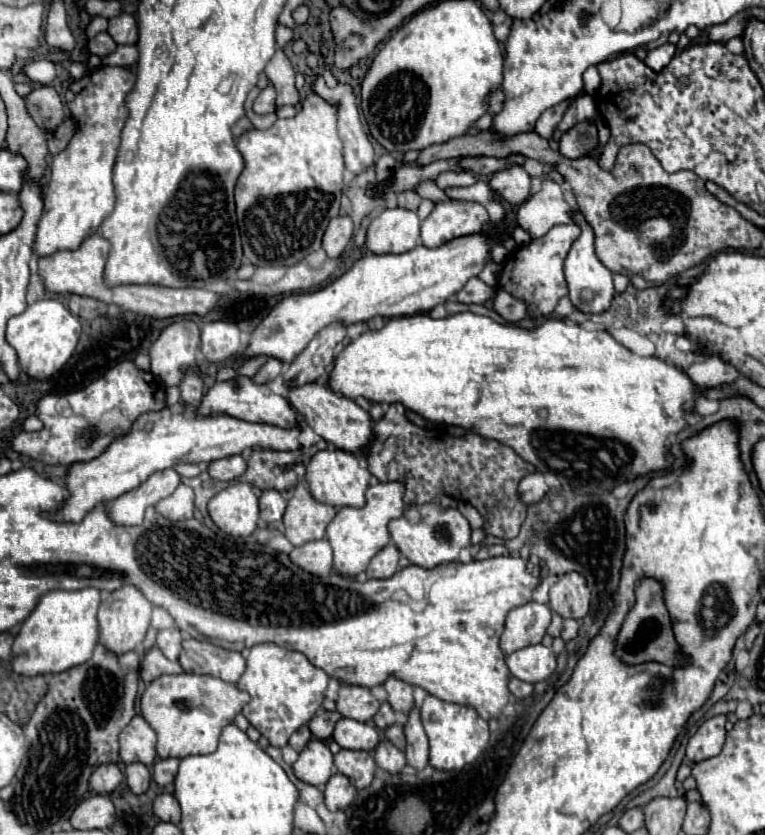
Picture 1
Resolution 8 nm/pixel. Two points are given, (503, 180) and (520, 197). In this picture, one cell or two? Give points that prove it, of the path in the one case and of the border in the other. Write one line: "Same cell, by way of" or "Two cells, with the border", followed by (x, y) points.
Same cell, by way of (513, 188)

